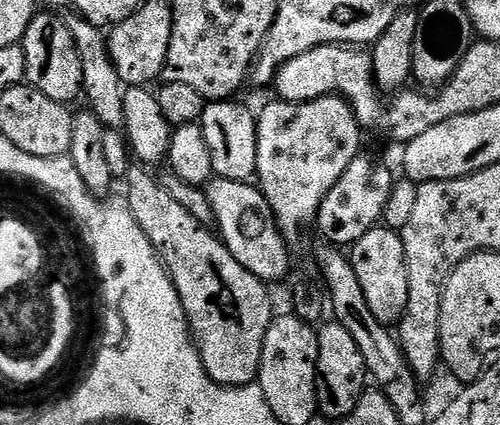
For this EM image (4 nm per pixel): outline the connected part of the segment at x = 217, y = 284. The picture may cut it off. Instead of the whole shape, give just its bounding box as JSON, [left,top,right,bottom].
[126,166,274,388]

